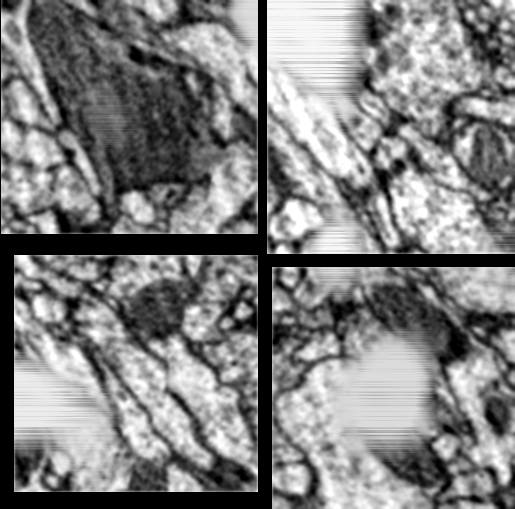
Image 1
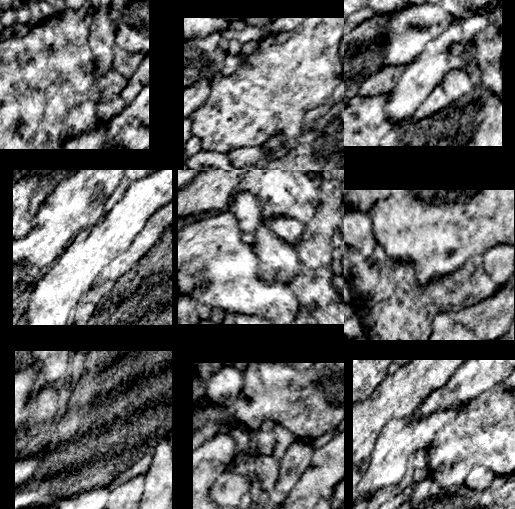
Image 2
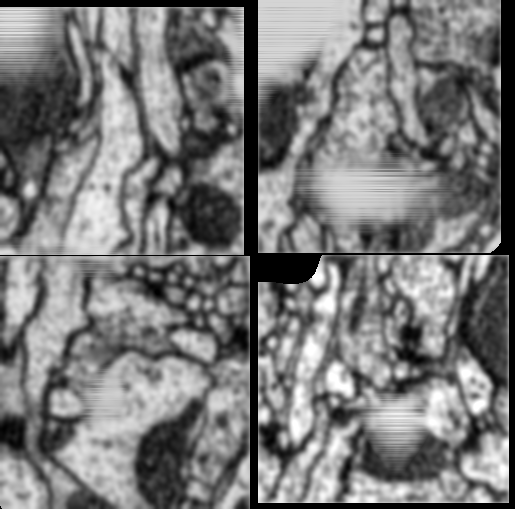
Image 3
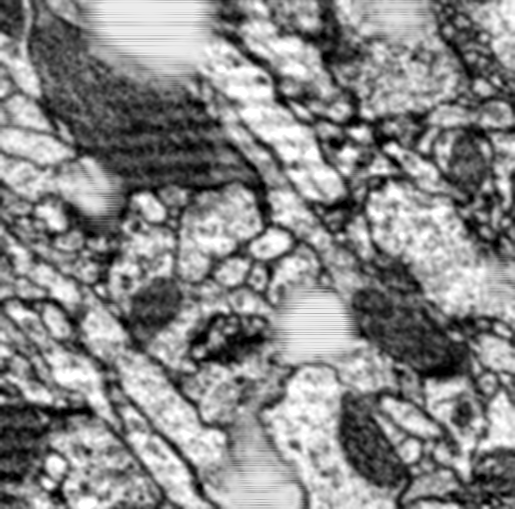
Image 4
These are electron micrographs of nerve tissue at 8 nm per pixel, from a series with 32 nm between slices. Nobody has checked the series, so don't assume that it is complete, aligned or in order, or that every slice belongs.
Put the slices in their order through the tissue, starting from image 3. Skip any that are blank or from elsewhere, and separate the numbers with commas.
3, 1, 4, 2

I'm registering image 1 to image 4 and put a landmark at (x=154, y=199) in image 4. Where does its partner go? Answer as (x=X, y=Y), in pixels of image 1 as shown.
(x=141, y=200)

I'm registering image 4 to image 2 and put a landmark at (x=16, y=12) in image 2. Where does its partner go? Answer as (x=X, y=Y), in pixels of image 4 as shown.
(x=466, y=27)

